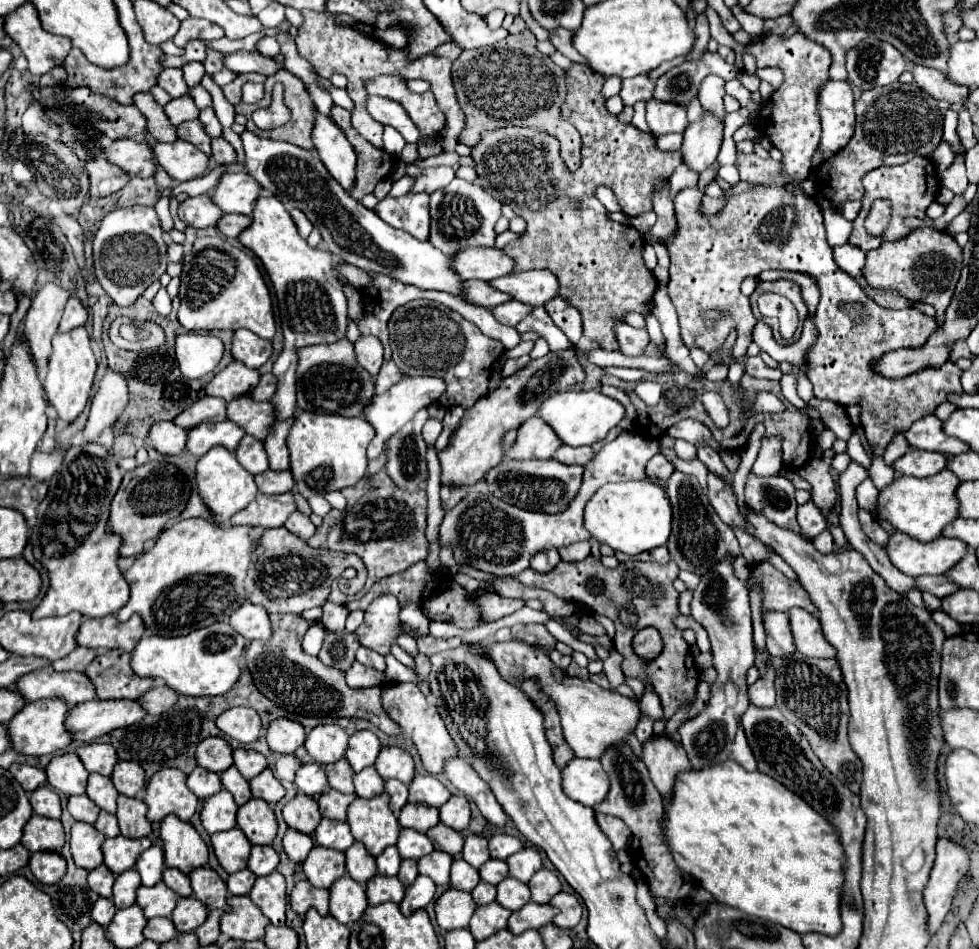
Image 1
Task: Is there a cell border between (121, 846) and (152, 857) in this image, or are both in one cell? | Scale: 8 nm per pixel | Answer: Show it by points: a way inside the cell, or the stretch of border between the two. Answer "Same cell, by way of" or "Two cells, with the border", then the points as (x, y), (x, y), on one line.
Two cells, with the border (134, 869), (135, 864), (139, 859), (139, 856), (141, 856), (141, 854), (145, 852), (147, 848), (150, 848), (154, 843)

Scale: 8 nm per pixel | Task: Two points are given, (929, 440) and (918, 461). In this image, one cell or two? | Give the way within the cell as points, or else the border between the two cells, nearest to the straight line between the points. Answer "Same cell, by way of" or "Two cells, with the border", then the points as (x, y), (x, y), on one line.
Two cells, with the border (910, 449), (917, 449), (918, 451), (938, 452), (942, 455), (948, 455), (948, 457)

